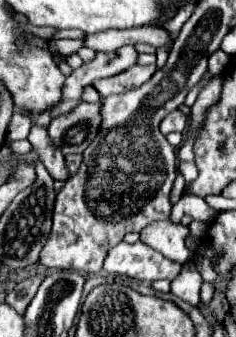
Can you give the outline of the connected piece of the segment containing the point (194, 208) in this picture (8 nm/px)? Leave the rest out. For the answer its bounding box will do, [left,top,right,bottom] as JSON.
[172,194,218,222]

